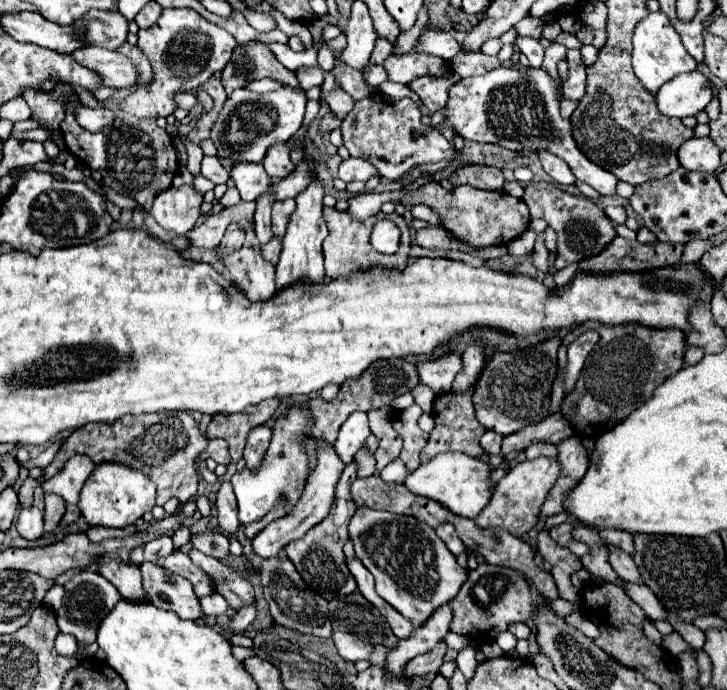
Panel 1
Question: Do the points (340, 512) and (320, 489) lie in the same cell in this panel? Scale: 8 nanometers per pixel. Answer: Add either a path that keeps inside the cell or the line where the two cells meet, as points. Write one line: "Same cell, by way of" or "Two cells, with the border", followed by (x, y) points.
Two cells, with the border (283, 553), (284, 548), (291, 544), (291, 541), (302, 539), (311, 527), (314, 527), (327, 517), (333, 504), (337, 483), (346, 466)

